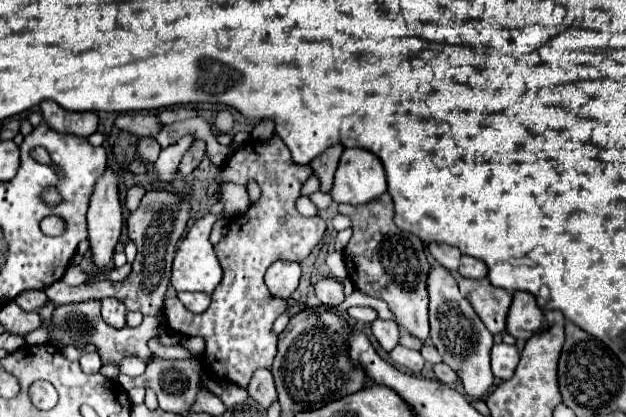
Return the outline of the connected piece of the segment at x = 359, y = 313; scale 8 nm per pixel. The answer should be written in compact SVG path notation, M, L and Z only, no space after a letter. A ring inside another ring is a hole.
M350 307L348 315L356 321L362 321L362 323L372 323L378 317L372 307Z

